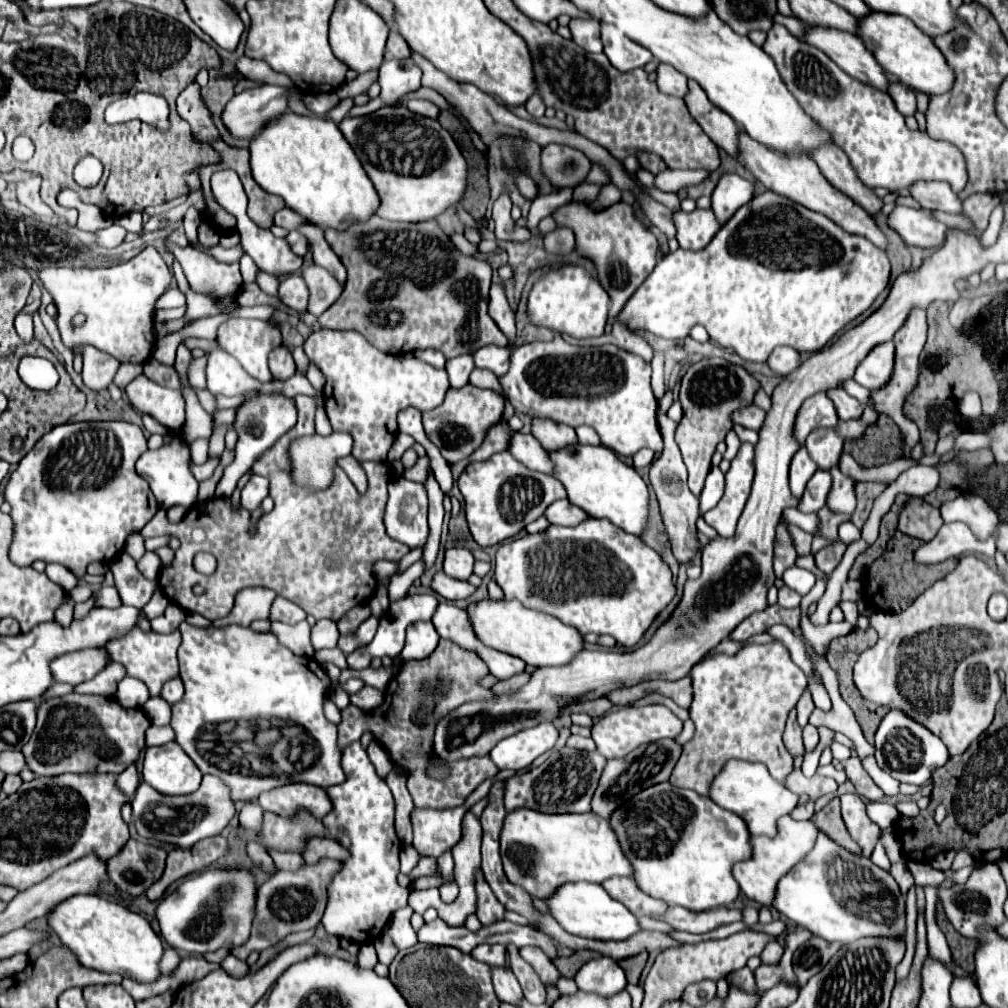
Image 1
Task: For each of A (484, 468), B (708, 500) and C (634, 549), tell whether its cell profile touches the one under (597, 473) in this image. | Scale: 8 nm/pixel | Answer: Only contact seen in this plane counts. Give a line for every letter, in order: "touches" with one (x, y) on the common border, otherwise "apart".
A: touches (562, 485)
B: apart
C: touches (614, 525)

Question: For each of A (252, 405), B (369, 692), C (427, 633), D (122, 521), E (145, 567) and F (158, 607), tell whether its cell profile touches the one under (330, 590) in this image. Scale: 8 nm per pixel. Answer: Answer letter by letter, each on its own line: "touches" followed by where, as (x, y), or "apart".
A: touches (281, 437)
B: apart
C: apart
D: touches (151, 519)
E: touches (159, 573)
F: touches (165, 595)

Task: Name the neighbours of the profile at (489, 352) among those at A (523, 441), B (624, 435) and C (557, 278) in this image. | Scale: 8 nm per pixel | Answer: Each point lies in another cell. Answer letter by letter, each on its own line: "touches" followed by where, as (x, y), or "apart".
A: apart
B: touches (508, 364)
C: apart

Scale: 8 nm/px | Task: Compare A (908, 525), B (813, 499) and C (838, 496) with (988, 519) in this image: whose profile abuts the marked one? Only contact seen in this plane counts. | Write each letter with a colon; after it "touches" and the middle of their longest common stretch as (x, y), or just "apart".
A: touches (941, 515)
B: apart
C: apart

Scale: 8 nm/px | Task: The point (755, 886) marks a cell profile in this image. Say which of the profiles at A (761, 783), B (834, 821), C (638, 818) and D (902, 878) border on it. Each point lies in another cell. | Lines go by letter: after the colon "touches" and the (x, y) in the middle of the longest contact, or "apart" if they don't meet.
A: touches (777, 828)
B: touches (814, 825)
C: touches (737, 863)
D: apart

